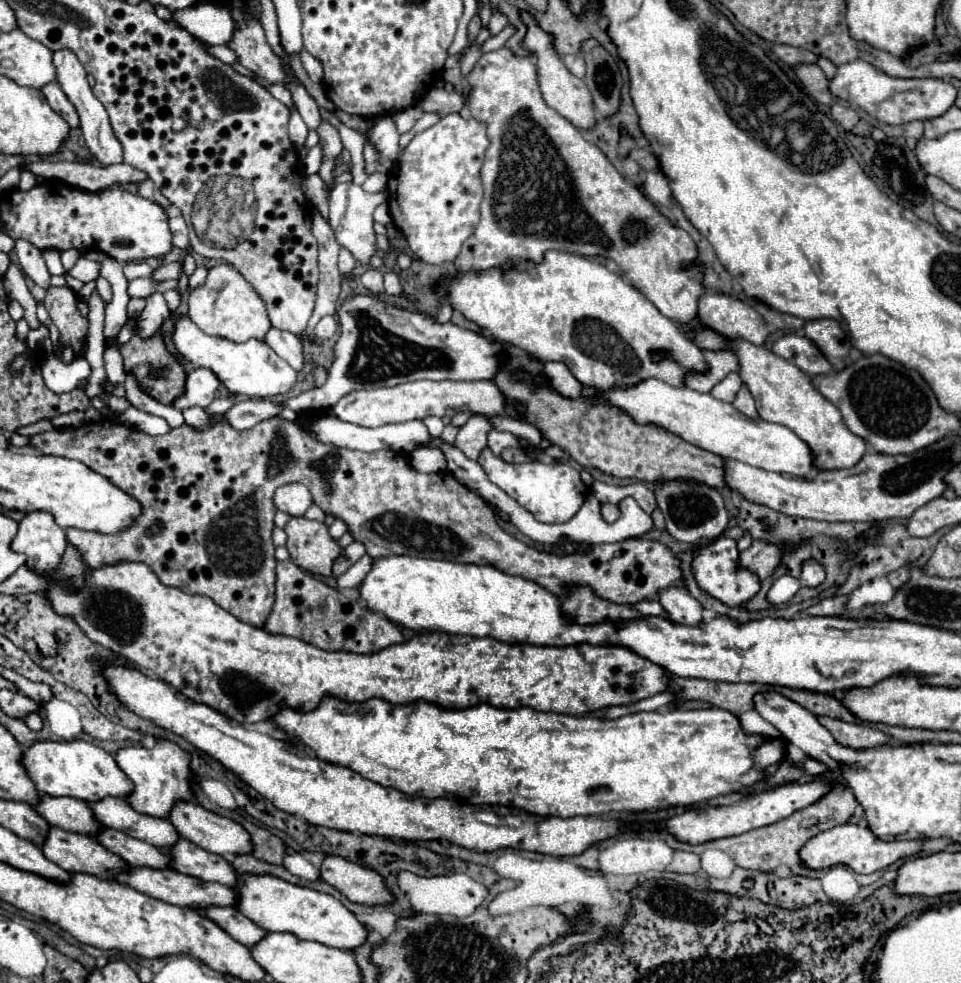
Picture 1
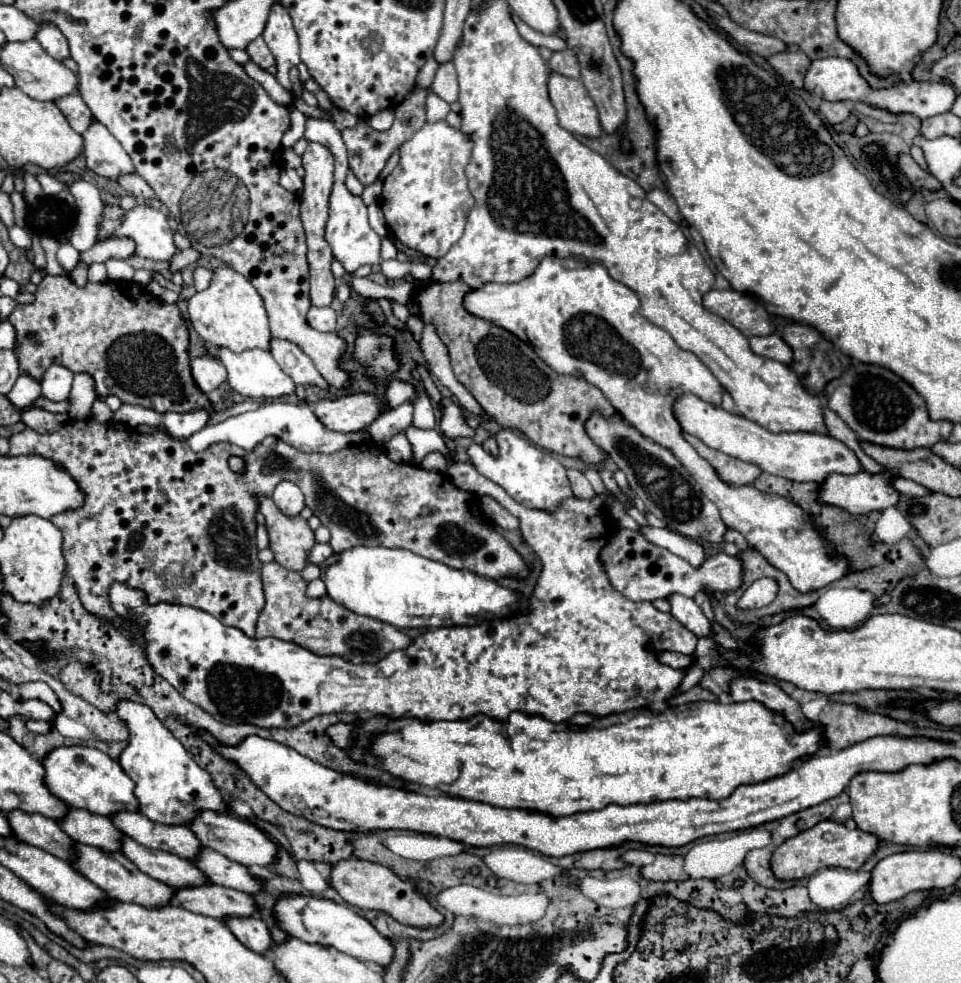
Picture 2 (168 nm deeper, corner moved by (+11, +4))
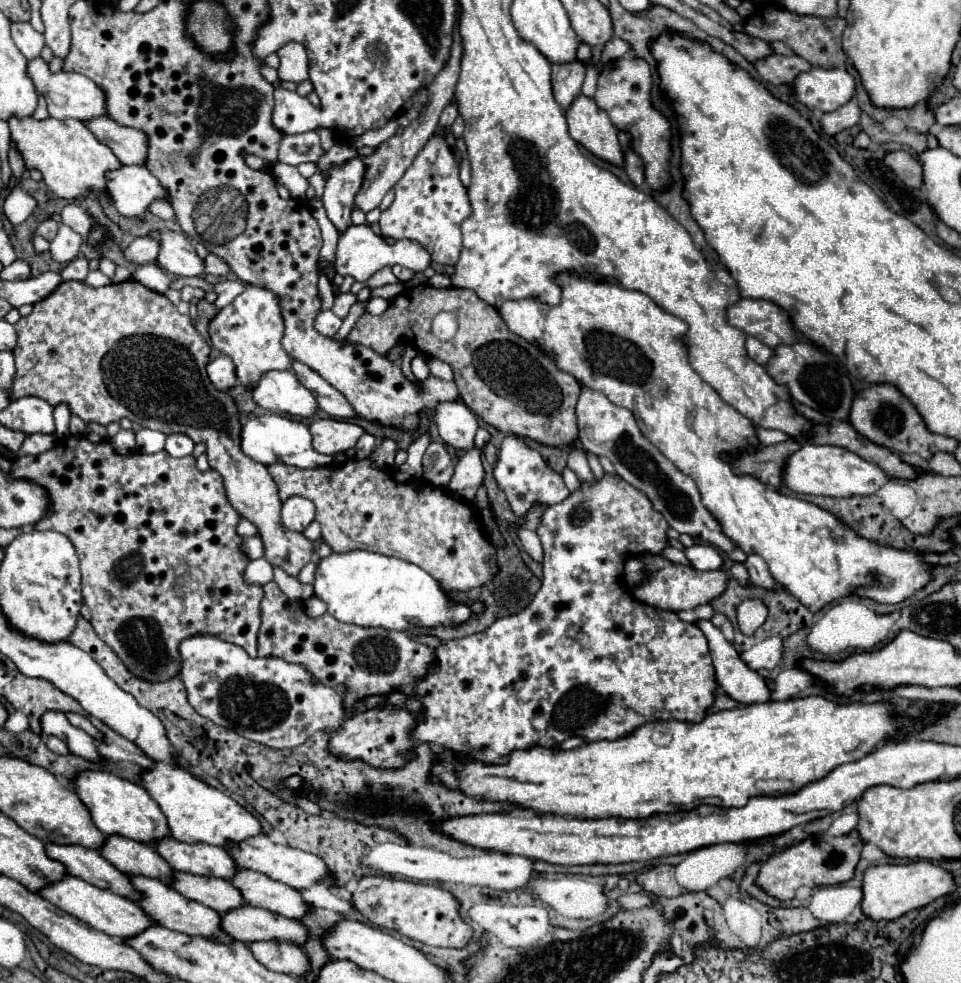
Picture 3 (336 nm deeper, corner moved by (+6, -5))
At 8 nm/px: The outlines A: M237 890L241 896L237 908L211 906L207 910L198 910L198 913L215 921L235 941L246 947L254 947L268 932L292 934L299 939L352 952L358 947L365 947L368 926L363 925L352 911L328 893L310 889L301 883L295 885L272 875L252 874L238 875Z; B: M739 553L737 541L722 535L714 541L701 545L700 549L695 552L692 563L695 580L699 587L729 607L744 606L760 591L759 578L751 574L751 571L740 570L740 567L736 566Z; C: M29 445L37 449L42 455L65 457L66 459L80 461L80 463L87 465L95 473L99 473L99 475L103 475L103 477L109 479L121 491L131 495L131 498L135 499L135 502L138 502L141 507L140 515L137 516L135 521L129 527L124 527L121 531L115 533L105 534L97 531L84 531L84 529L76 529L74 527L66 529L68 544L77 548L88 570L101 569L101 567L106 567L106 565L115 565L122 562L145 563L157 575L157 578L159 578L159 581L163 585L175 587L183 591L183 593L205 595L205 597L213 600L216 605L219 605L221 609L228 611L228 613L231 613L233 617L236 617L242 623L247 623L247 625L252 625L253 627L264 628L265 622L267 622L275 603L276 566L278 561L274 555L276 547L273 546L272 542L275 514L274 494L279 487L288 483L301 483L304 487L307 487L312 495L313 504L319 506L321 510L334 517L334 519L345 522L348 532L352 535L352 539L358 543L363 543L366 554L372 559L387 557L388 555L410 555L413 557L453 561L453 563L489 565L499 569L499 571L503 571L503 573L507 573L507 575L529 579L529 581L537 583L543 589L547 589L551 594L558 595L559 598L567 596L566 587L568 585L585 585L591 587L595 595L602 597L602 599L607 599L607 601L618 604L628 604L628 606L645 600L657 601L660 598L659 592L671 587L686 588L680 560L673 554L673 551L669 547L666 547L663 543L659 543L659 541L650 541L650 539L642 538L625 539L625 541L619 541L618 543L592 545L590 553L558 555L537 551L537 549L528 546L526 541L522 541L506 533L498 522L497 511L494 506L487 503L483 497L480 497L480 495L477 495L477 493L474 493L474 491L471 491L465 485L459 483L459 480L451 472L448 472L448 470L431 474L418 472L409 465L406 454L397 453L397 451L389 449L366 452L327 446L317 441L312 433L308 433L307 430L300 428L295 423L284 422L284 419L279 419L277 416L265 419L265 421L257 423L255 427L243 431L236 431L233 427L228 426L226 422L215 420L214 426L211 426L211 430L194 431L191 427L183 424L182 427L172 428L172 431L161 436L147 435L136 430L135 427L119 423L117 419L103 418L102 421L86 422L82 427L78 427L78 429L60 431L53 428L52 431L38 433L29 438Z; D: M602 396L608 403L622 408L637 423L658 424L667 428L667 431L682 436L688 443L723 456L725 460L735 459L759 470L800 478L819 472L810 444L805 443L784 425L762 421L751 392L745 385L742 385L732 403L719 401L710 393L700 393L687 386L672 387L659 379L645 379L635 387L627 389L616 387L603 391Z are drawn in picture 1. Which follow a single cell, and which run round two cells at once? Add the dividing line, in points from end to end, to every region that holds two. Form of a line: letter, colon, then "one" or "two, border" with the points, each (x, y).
A: two, border (236, 908), (252, 920), (267, 932)
B: one
C: one
D: two, border (732, 403), (744, 414), (752, 418), (758, 418)

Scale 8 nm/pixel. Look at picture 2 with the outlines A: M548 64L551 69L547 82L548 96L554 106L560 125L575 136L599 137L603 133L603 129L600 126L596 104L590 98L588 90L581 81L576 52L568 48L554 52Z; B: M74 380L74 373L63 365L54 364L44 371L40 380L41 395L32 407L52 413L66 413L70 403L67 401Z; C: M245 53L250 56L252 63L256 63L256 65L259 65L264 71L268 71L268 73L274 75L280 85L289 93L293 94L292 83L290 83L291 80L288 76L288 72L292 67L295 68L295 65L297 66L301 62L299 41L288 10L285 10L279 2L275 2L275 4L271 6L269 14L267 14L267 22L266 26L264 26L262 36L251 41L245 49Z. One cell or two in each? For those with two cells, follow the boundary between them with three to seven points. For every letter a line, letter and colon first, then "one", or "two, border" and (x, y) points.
A: two, border (550, 70), (569, 77), (580, 78)
B: two, border (41, 393), (51, 400), (66, 400)
C: two, border (261, 36), (275, 59), (275, 75)

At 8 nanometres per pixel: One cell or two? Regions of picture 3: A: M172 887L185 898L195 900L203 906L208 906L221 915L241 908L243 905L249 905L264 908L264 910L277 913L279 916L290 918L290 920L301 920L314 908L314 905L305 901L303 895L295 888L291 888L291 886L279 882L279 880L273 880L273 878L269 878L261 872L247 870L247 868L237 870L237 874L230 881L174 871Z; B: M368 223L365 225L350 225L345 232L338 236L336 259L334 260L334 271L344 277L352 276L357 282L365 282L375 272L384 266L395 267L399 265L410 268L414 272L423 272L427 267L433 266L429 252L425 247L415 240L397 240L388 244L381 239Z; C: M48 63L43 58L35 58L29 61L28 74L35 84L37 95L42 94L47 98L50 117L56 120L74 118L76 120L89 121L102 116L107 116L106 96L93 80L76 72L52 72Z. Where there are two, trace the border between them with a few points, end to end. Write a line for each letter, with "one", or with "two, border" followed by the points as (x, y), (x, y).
A: two, border (230, 881), (239, 890), (246, 904)
B: one
C: one

